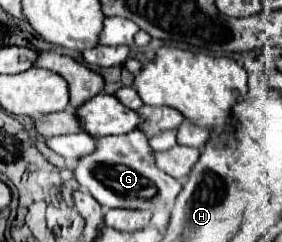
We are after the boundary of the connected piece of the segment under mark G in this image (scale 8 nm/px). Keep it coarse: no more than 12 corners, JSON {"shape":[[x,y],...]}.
{"shape":[[143,132],[103,136],[77,182],[107,208],[167,208],[181,184]]}

